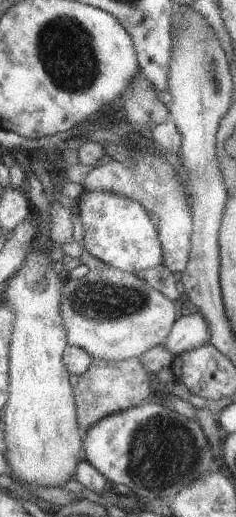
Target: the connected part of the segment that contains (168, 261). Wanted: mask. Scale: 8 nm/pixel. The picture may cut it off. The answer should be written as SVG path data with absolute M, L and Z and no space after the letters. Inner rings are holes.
M133 148L132 150L135 151L135 157L129 167L125 167L123 163L116 160L102 164L97 163L83 177L80 185L83 190L111 192L139 202L141 207L151 215L151 218L158 221L156 232L162 251L162 264L170 272L177 271L179 273L188 260L192 230L184 184L163 156L158 157L143 151L143 149Z

